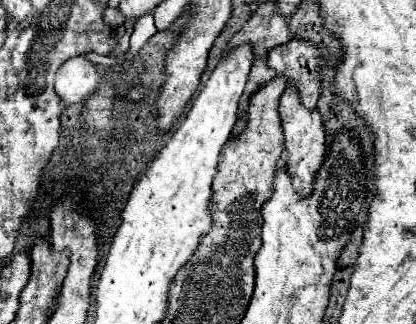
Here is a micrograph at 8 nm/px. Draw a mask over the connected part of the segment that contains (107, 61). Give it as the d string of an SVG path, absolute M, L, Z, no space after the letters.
M89 52L85 55L94 65L109 68L115 65L121 65L125 60L124 56L113 57L113 56L102 56L94 52Z

